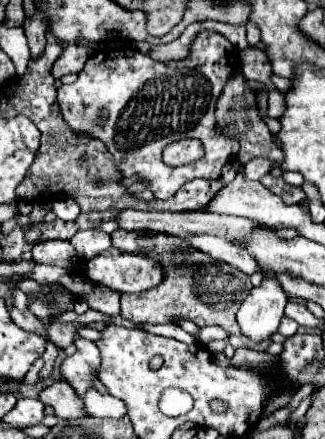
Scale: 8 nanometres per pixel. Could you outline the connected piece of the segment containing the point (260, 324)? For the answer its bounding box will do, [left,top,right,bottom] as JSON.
[238,278,286,342]

